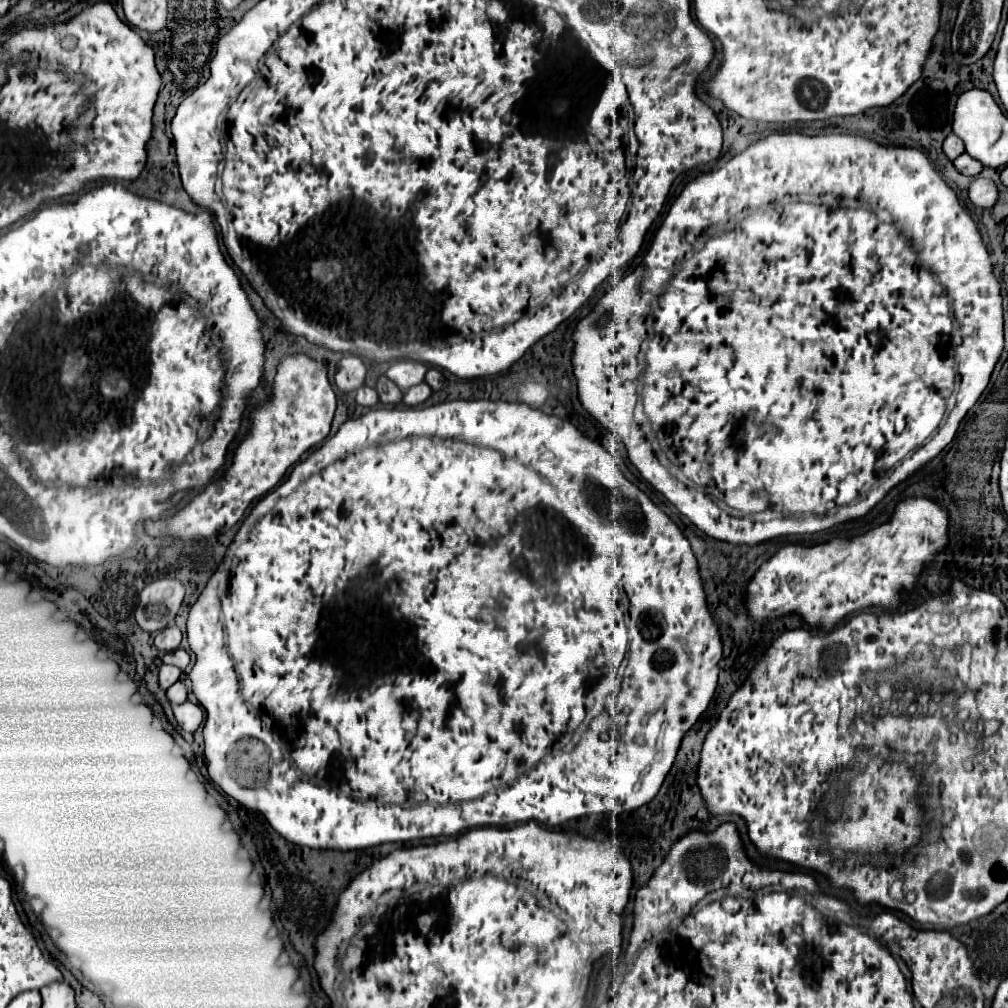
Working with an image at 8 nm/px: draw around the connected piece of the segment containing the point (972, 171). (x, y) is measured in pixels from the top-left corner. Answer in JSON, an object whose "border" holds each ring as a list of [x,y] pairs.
{"border":[[[968,154],[958,156],[958,158],[954,160],[954,166],[956,166],[956,170],[958,170],[958,172],[962,172],[964,176],[970,176],[970,178],[978,176],[978,174],[982,172],[982,168],[984,168],[978,160],[974,160],[974,158],[972,158],[972,156],[968,156]]]}

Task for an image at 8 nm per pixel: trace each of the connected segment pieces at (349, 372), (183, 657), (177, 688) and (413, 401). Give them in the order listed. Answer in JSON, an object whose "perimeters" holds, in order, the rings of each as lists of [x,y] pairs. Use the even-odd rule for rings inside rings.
{"perimeters":[[[[346,354],[338,362],[334,382],[342,392],[352,392],[364,384],[364,376],[366,376],[366,366],[362,364],[362,360],[358,356]]],[[[178,648],[178,650],[166,652],[166,656],[164,656],[162,660],[164,660],[164,664],[174,664],[174,666],[178,666],[178,668],[186,670],[186,668],[188,668],[188,662],[190,662],[190,656],[188,656],[188,652],[186,652],[186,650]]],[[[178,680],[176,684],[172,684],[168,690],[166,690],[166,698],[172,702],[172,704],[180,704],[186,700],[186,686],[182,680]]],[[[420,382],[420,384],[416,384],[416,386],[410,386],[410,388],[404,392],[402,402],[404,402],[406,406],[416,406],[416,404],[422,404],[430,394],[432,394],[430,386],[428,386],[426,382]]]]}

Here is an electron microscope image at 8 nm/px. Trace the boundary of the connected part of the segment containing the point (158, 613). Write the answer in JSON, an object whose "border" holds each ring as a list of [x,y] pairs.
{"border":[[[154,580],[140,594],[136,608],[138,626],[146,632],[160,632],[164,626],[174,622],[178,608],[184,600],[184,586],[180,580]]]}

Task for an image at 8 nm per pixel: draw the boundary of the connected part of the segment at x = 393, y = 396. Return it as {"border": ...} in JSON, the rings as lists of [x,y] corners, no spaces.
{"border":[[[386,376],[378,378],[376,392],[380,396],[380,402],[384,402],[384,404],[398,404],[400,396],[402,396],[402,390],[392,380],[388,380]]]}

